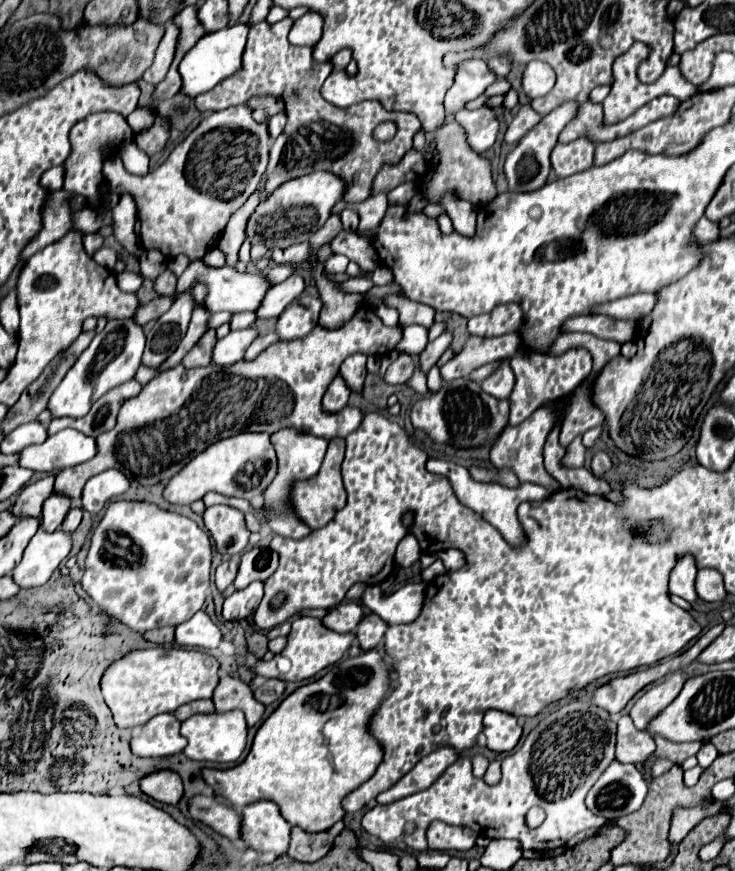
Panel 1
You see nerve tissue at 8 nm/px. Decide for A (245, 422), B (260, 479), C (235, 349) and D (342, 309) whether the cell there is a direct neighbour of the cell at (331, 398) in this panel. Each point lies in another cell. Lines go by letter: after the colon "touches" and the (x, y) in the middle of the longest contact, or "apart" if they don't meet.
A: touches (322, 398)
B: apart
C: apart
D: apart

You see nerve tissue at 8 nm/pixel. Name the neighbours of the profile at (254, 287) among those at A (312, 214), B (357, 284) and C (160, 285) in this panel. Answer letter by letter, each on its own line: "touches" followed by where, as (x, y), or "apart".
A: apart
B: apart
C: touches (176, 285)

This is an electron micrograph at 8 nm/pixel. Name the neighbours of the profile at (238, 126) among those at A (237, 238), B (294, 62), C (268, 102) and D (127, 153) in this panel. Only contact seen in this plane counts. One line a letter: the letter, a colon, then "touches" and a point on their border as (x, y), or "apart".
A: touches (237, 209)
B: touches (268, 157)
C: touches (254, 116)
D: touches (129, 171)

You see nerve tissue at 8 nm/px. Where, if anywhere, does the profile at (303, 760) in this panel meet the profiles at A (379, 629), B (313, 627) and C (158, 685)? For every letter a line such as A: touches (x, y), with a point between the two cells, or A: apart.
A: touches (370, 649)
B: touches (339, 659)
C: apart

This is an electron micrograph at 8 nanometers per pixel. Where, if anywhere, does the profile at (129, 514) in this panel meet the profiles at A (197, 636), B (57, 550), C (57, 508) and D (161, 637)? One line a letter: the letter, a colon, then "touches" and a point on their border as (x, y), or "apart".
A: touches (187, 619)
B: apart
C: apart
D: touches (159, 627)

